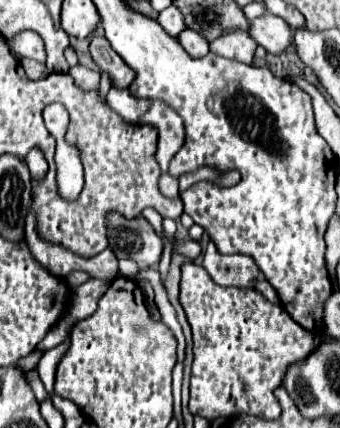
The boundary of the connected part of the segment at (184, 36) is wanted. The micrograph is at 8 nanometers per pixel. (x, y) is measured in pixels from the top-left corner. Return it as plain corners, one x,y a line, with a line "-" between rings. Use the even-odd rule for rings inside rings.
189,28
183,30
177,36
177,40
187,50
187,54
193,58
201,58
209,52
209,42
203,36
199,36
199,32
195,32
195,30
189,30

